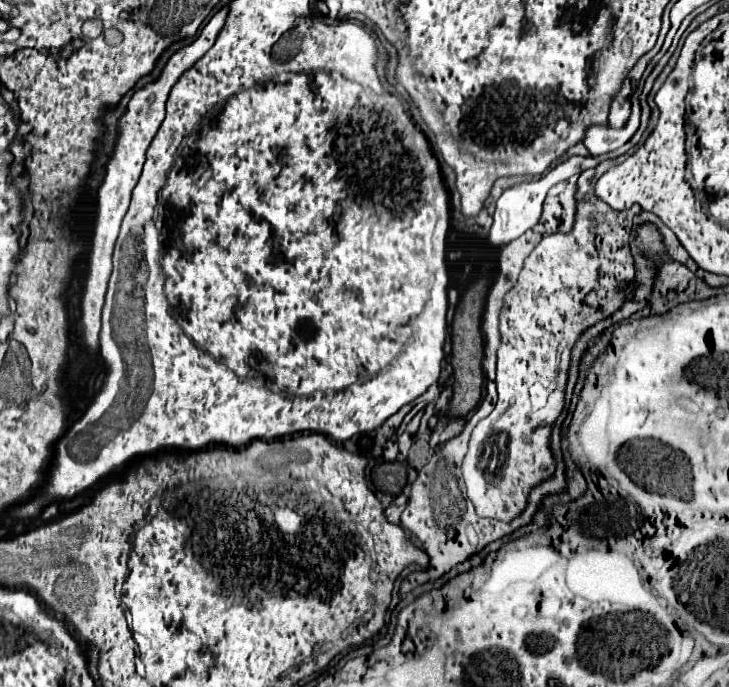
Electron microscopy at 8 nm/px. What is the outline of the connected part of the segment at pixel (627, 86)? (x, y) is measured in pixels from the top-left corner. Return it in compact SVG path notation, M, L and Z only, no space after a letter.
M631 71L629 77L623 81L621 89L617 91L617 95L611 101L611 109L609 109L609 123L613 127L621 127L627 119L629 119L629 111L631 111L631 103L629 97L633 93L633 81L637 81L637 71Z

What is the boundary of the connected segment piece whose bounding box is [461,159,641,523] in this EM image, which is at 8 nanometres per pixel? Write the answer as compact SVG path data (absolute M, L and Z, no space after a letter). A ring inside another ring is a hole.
M607 159L599 163L595 169L583 171L577 179L577 213L575 223L569 233L553 233L547 235L533 253L525 259L523 271L515 283L515 287L505 295L503 307L499 313L499 333L501 345L497 349L497 395L499 401L491 415L479 421L479 425L471 433L469 451L461 463L461 477L465 481L465 493L475 505L479 517L499 519L503 523L511 523L517 519L525 507L527 497L533 487L547 481L555 473L555 459L551 453L551 427L555 419L561 415L565 407L565 387L571 363L571 349L581 337L581 333L601 319L611 317L625 301L629 301L639 283L635 279L633 255L629 235L633 229L633 217L641 213L641 207L631 207L629 211L609 211L605 203L597 203L593 199L595 181L613 167L615 161ZM595 293L595 309L583 309L585 297Z

